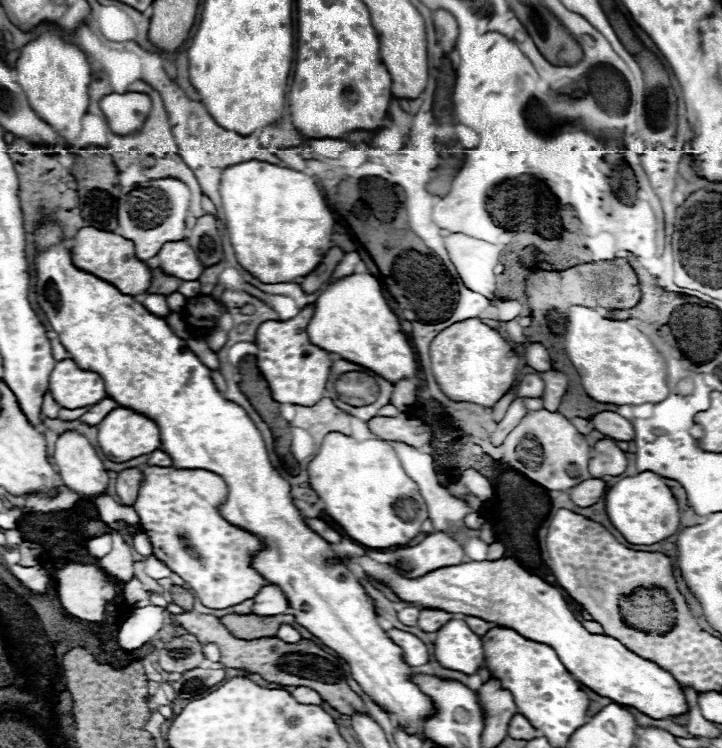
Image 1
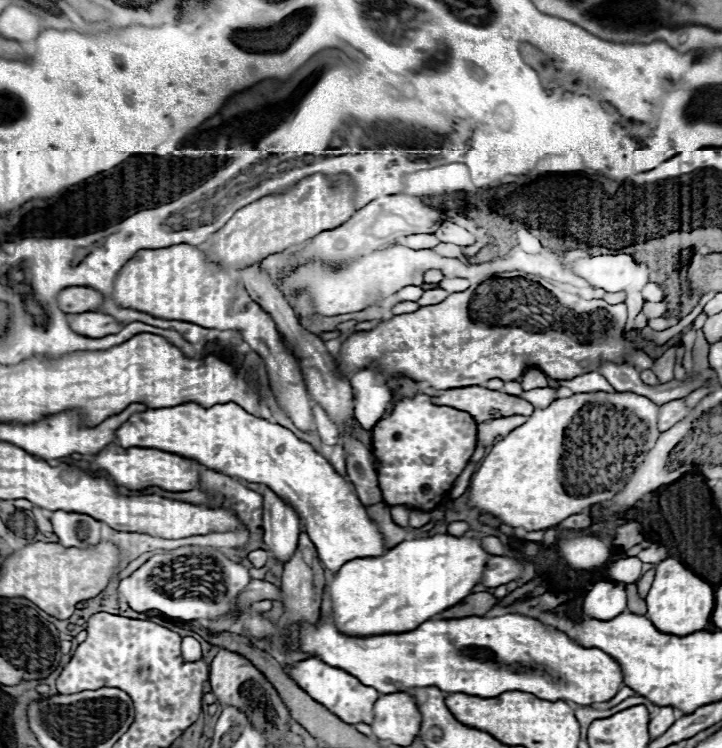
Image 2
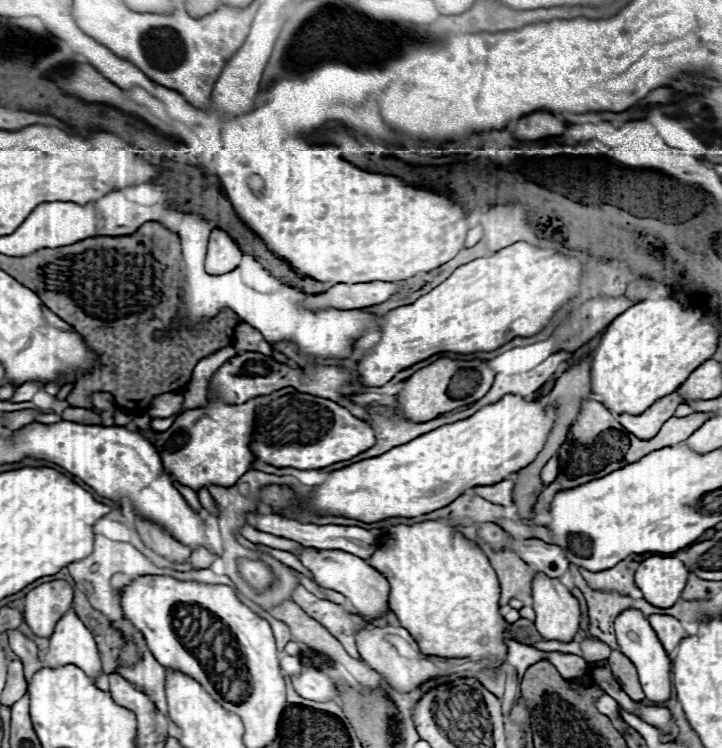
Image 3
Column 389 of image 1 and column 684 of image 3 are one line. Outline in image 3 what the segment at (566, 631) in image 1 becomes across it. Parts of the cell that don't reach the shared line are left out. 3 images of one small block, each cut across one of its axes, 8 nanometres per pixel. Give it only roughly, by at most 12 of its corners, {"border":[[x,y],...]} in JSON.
{"border":[[650,556],[636,570],[644,600],[676,604],[688,568],[674,556]]}

